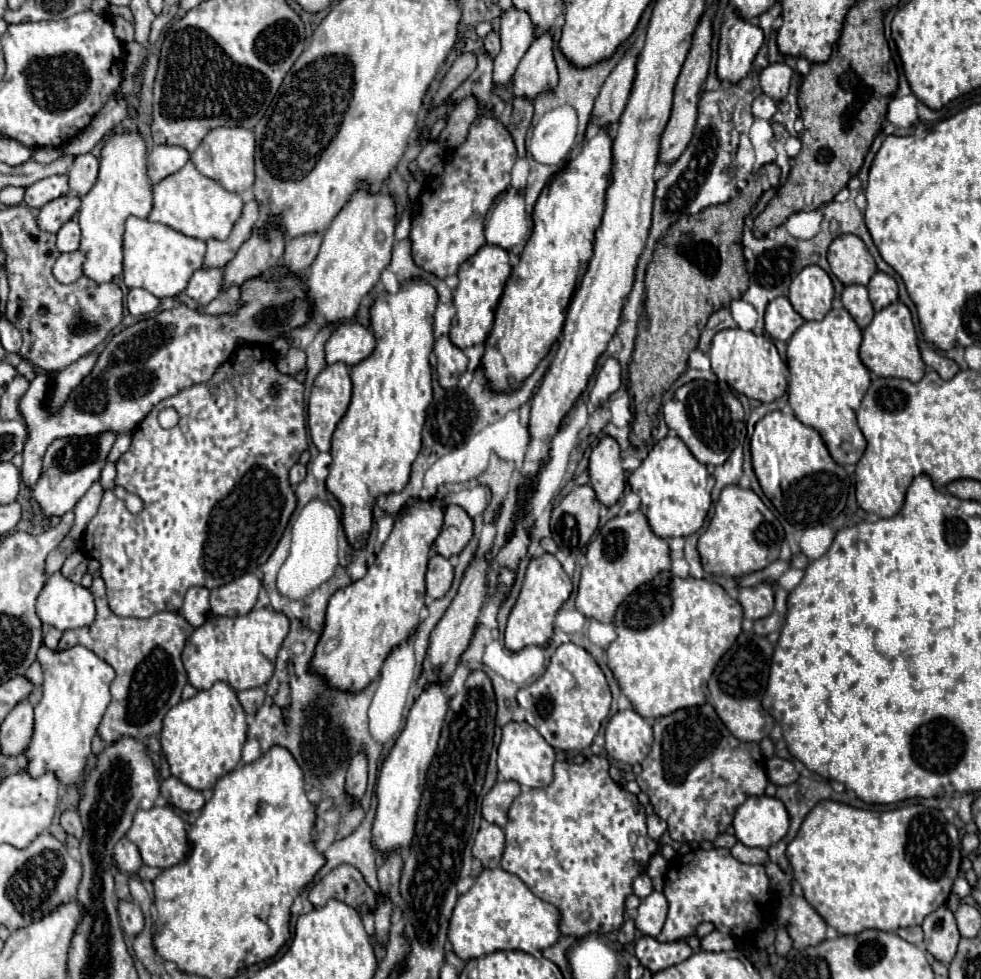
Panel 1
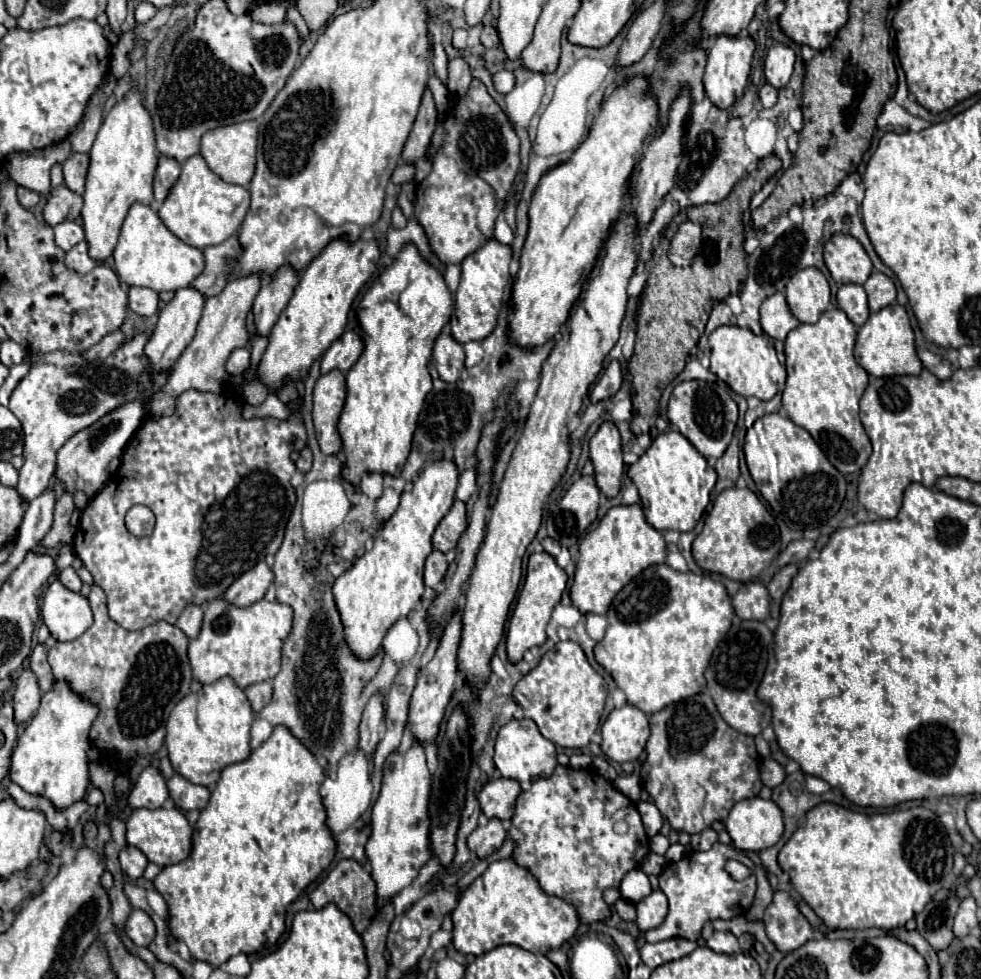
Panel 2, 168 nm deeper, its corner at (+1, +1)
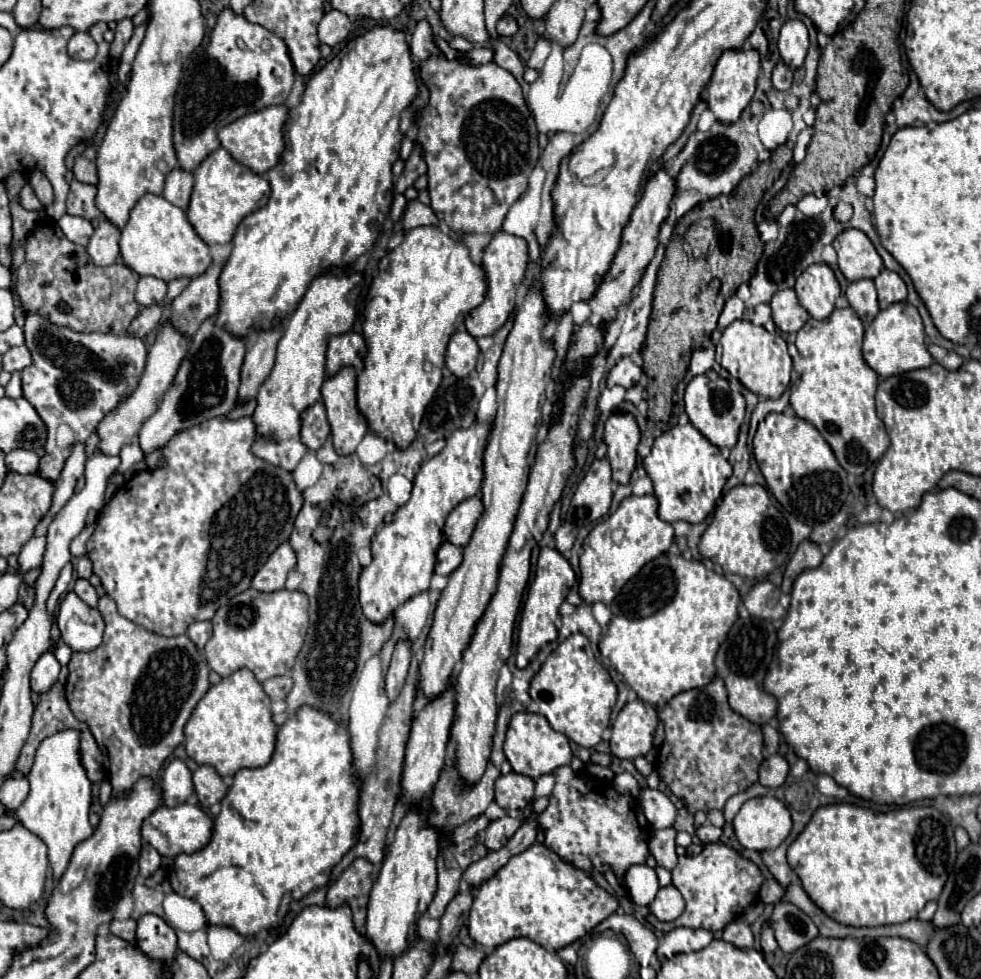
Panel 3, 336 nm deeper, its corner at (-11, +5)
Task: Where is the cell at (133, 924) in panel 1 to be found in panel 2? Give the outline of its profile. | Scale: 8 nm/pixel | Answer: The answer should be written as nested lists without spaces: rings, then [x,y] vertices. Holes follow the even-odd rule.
[[[133,909],[125,921],[125,933],[135,945],[147,947],[155,935],[155,925],[145,911]]]

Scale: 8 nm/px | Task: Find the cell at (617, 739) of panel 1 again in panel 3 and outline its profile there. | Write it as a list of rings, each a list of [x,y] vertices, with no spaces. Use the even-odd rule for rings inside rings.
[[[641,699],[627,703],[613,721],[611,753],[619,759],[635,759],[647,755],[653,747],[653,733],[657,727],[655,707]]]

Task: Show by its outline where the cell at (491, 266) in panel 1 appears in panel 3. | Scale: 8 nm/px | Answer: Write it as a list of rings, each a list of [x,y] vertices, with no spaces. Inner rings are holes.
[[[495,233],[495,237],[491,239],[491,243],[485,247],[485,255],[483,255],[483,267],[485,267],[485,275],[487,275],[487,295],[485,301],[475,307],[467,317],[465,317],[465,327],[467,331],[477,339],[483,335],[493,335],[497,329],[503,327],[503,323],[509,319],[509,315],[515,309],[517,303],[517,289],[525,277],[525,269],[527,269],[527,241],[509,233]]]

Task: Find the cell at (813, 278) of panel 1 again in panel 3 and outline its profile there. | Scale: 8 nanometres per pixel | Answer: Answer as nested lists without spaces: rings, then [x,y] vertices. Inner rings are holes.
[[[817,263],[809,265],[795,283],[795,293],[799,303],[807,309],[813,319],[827,319],[835,309],[835,299],[839,297],[839,283],[829,265]]]

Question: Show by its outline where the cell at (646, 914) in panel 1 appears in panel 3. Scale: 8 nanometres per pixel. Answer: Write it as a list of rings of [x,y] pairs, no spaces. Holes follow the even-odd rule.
[[[661,887],[657,897],[653,899],[653,903],[649,905],[649,911],[659,919],[659,921],[673,921],[681,915],[681,911],[685,909],[685,901],[683,895],[673,887]]]

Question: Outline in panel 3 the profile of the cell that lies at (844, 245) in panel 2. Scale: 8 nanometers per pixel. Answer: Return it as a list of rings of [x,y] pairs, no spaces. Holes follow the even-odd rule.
[[[845,229],[833,241],[833,247],[839,257],[839,269],[847,281],[875,279],[881,269],[881,257],[877,255],[869,237],[859,229]]]

